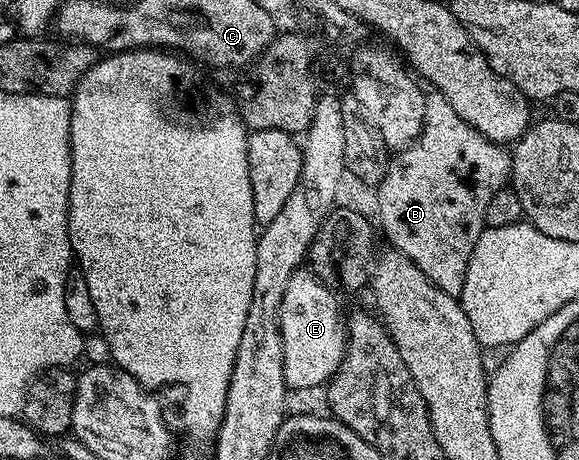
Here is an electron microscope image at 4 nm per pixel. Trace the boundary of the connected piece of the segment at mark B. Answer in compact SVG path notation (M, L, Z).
M432 91L425 99L423 129L416 140L400 148L387 161L385 178L377 186L379 192L378 227L387 235L394 251L405 254L445 294L458 298L461 286L465 286L465 270L469 266L469 254L477 246L477 238L485 227L485 210L489 198L497 190L508 187L511 178L511 152L502 144L485 138L461 114L449 106L441 93Z

